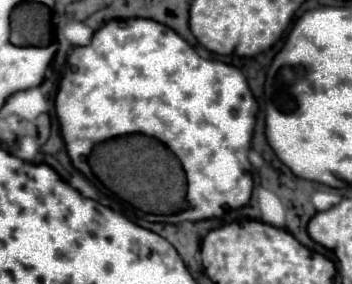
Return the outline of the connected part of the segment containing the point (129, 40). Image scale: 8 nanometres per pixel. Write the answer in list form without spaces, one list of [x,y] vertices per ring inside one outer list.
[[[117,19],[117,21],[109,21],[105,23],[101,29],[95,31],[91,43],[87,47],[75,47],[69,55],[67,61],[67,69],[65,75],[59,83],[59,91],[55,95],[55,113],[59,119],[59,127],[61,127],[61,137],[63,143],[67,147],[67,153],[71,157],[71,163],[83,173],[85,169],[85,157],[91,153],[93,145],[97,141],[105,141],[109,137],[119,137],[133,133],[141,133],[149,137],[157,137],[161,143],[165,143],[169,149],[173,149],[173,153],[177,155],[177,159],[181,161],[187,181],[189,181],[189,201],[193,201],[193,209],[189,209],[189,213],[185,213],[185,221],[201,221],[201,219],[211,219],[211,217],[221,217],[223,209],[239,209],[243,207],[249,197],[251,197],[251,189],[253,189],[253,177],[251,177],[251,163],[247,161],[247,153],[251,147],[251,135],[253,135],[253,125],[255,125],[255,115],[257,115],[257,103],[253,93],[249,91],[249,85],[243,77],[240,69],[221,63],[221,61],[209,61],[199,57],[195,53],[195,49],[191,45],[187,45],[173,29],[151,21],[151,19]]]

